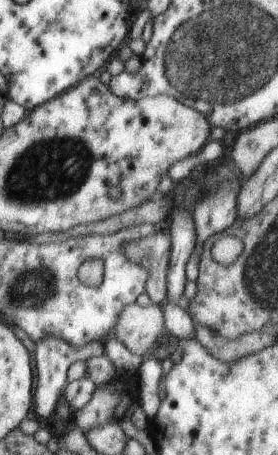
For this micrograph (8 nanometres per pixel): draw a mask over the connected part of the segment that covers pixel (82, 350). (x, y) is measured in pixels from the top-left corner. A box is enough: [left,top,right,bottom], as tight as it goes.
[35,336,104,418]

